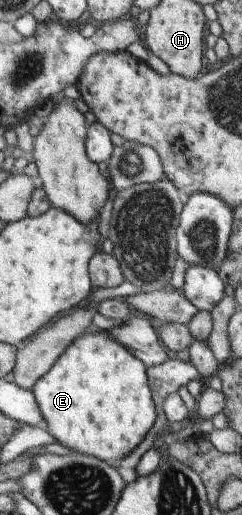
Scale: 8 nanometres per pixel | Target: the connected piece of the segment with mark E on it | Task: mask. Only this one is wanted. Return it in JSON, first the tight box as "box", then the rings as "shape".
{"box":[33,329,159,465],"shape":[[[100,329],[79,337],[34,385],[33,393],[57,443],[112,465],[143,443],[159,415],[145,363]]]}

